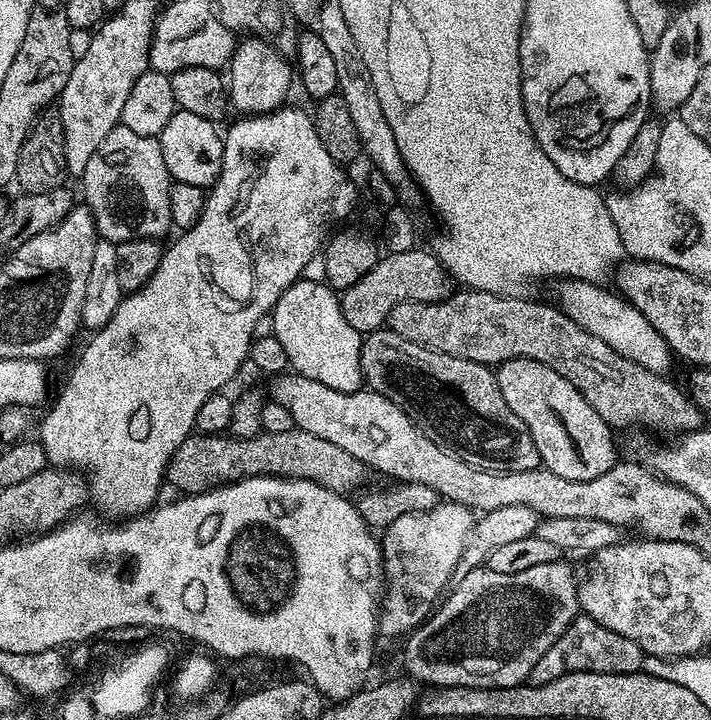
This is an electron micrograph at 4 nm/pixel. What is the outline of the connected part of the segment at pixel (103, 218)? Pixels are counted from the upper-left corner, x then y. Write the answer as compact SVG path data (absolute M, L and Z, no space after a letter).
M123 126L110 130L110 134L106 134L106 139L102 141L102 146L98 146L98 150L94 150L94 155L90 157L90 162L86 162L82 183L84 183L83 203L92 212L99 239L118 245L134 238L160 240L168 231L173 231L170 190L174 181L166 170L162 146L157 137L134 134L134 130Z

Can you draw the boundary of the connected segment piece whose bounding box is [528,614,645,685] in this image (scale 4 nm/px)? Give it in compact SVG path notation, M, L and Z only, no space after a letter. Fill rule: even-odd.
M581 614L576 616L574 622L559 636L558 641L554 642L538 660L528 682L532 685L545 685L546 682L552 682L562 674L576 672L638 672L643 669L644 657L644 651L636 642L604 628L590 616Z

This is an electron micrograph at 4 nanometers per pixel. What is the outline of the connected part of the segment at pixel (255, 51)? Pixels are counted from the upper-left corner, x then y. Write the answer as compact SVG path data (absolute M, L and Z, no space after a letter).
M256 36L247 38L235 45L232 59L226 65L226 83L228 98L233 109L240 114L261 116L263 112L275 112L285 103L284 100L294 88L294 68L289 57L283 56L278 49L272 47Z

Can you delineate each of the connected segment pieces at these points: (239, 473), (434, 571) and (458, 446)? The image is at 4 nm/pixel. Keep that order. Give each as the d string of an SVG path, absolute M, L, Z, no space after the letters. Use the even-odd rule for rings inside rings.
M294 427L282 430L282 434L260 431L254 438L237 440L228 434L193 434L180 443L178 450L168 463L167 483L173 484L180 494L209 492L211 488L220 488L224 484L234 484L251 476L285 476L291 480L309 480L318 486L326 486L326 490L334 490L341 494L352 494L361 487L366 466L354 454L346 454L342 446L334 446L334 442L326 442L326 438L318 438L318 434L310 434L306 430Z
M441 502L429 512L404 514L402 518L398 518L398 522L383 529L386 595L378 617L378 632L381 637L403 637L428 619L438 597L445 591L444 583L453 579L473 527L473 509L462 504Z
M387 326L363 337L360 365L371 391L390 398L390 402L399 406L433 442L462 458L462 462L470 462L475 468L491 472L517 472L541 467L538 446L534 446L534 438L530 438L526 422L522 422L522 418L518 418L518 414L506 406L495 371L489 365L423 348L418 342L402 338Z

